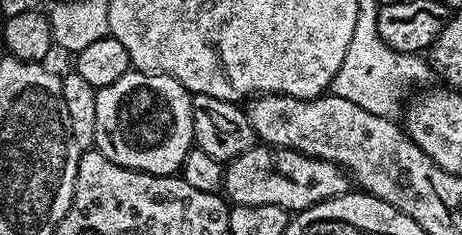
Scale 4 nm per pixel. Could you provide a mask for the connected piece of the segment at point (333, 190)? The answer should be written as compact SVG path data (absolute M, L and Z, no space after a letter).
M257 144L242 156L233 158L227 163L224 171L224 189L229 203L238 206L257 206L258 204L274 204L289 212L299 212L325 202L327 198L337 198L339 194L347 194L350 190L350 178L343 166L335 166L321 158L311 158L299 154L296 150L282 150L278 146Z

